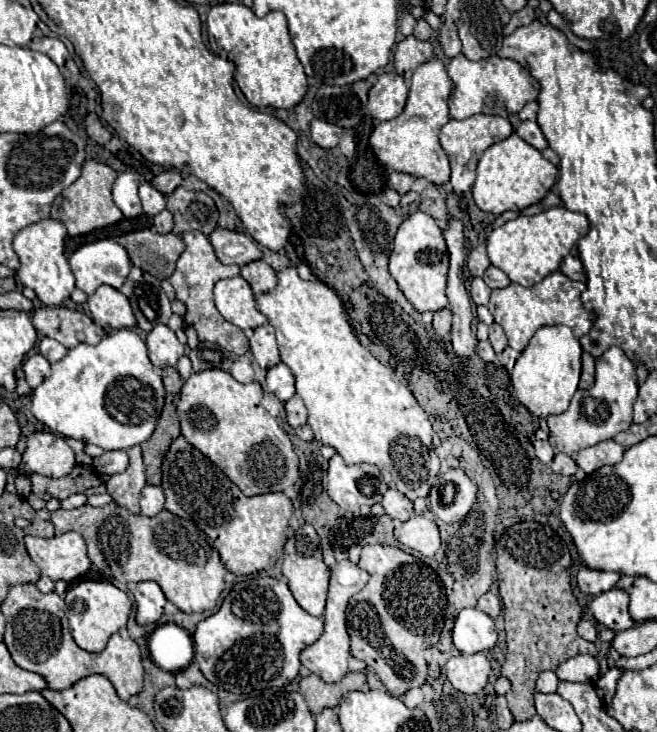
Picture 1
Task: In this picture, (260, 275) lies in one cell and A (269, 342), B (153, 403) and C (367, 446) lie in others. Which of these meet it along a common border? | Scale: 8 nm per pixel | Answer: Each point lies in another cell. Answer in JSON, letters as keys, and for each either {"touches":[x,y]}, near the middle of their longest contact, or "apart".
{"A":"apart","B":"apart","C":{"touches":[270,289]}}

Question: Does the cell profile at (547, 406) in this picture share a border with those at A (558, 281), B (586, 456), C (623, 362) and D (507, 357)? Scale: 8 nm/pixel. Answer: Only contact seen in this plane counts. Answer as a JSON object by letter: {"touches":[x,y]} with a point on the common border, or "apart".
{"A":{"touches":[547,325]},"B":"apart","C":{"touches":[565,409]},"D":{"touches":[515,361]}}

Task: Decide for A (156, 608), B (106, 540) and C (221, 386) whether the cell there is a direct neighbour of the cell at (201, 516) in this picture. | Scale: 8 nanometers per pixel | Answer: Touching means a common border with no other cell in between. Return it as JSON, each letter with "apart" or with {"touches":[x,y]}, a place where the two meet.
{"A":"apart","B":{"touches":[210,542]},"C":{"touches":[224,472]}}

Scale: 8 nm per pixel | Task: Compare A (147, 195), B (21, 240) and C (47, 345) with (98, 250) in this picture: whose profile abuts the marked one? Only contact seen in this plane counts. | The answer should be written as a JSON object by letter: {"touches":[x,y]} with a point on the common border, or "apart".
{"A":"apart","B":{"touches":[72,271]},"C":"apart"}

